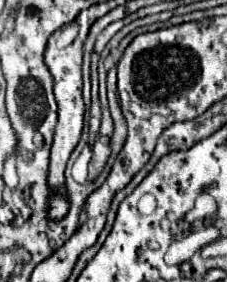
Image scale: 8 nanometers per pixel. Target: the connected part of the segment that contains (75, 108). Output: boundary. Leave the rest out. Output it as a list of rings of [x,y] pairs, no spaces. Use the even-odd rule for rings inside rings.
[[[86,25],[80,29],[80,35],[76,37],[76,41],[64,49],[54,49],[54,35],[48,39],[46,51],[44,51],[44,63],[54,79],[54,97],[58,103],[58,125],[54,131],[54,143],[52,143],[52,153],[50,153],[50,177],[48,183],[52,187],[52,197],[50,197],[50,219],[62,219],[68,211],[68,201],[62,195],[62,187],[64,187],[64,169],[66,169],[66,161],[70,157],[70,153],[74,151],[74,147],[78,145],[80,133],[82,133],[82,119],[84,119],[84,101],[82,101],[82,75],[80,75],[80,67],[82,67],[82,45],[86,39]]]

